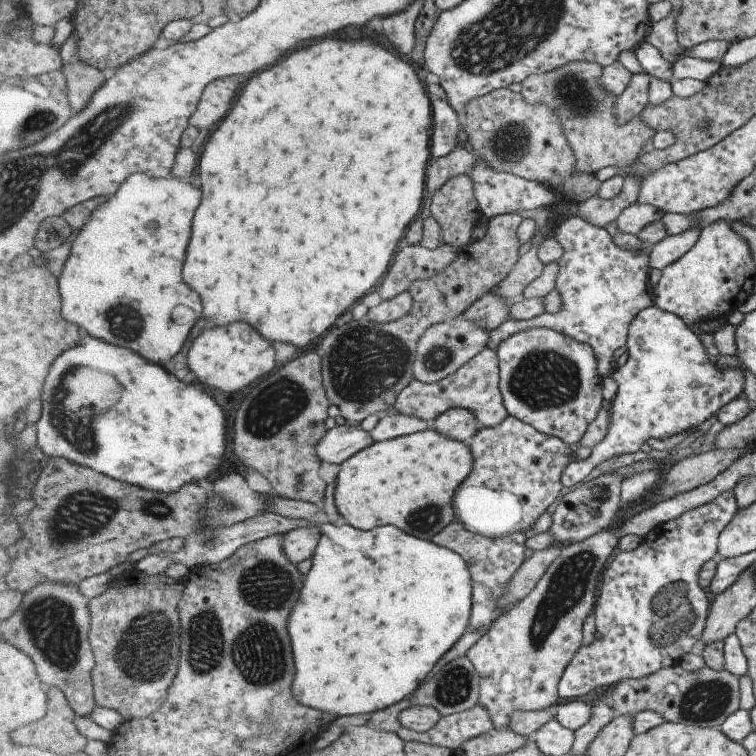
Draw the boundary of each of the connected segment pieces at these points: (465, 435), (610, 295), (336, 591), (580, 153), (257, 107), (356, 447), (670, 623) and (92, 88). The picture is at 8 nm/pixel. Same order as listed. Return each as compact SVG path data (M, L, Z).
M456 407L445 412L445 415L439 416L431 428L441 432L443 436L470 445L470 441L473 440L473 436L479 432L482 425L471 410Z
M565 218L553 229L552 236L564 245L565 256L560 260L560 278L557 288L563 294L563 310L557 314L543 313L528 320L509 318L499 329L491 331L488 347L497 351L503 340L509 336L541 326L553 328L565 336L591 344L599 358L598 369L603 379L615 370L613 354L619 348L628 348L628 336L633 320L645 308L656 305L649 292L649 270L651 270L651 250L653 244L645 243L639 250L620 248L616 238L606 228L593 226L580 218Z
M319 522L322 538L317 546L316 555L312 559L312 567L306 574L305 592L301 594L301 604L297 604L297 612L293 612L293 620L289 620L289 632L293 640L295 660L297 660L297 684L293 684L293 694L303 704L311 708L319 708L323 712L331 712L337 717L372 714L385 708L393 707L409 697L426 679L433 675L436 665L468 632L472 617L473 576L472 570L460 553L444 548L432 540L421 540L417 536L409 536L395 526L375 528L371 532L363 531L349 524Z
M576 61L546 74L529 76L522 83L521 96L529 104L545 104L561 118L561 128L565 128L565 136L577 158L579 174L587 172L595 175L609 166L625 170L640 158L645 144L657 136L657 130L641 118L643 114L635 116L627 124L621 124L616 116L617 96L601 88L603 70L604 67L597 62Z
M325 38L313 42L301 52L293 52L289 60L281 60L277 68L253 76L245 92L237 96L237 108L229 112L221 128L213 132L207 142L207 148L201 156L199 168L203 174L205 202L197 210L197 220L193 222L193 244L189 246L189 256L185 262L185 280L195 288L205 302L205 316L215 320L223 328L205 330L193 344L189 352L189 366L207 386L217 388L227 394L239 392L245 386L253 384L259 378L265 378L275 368L275 346L273 342L289 342L305 350L313 340L323 336L341 314L345 314L355 302L359 302L367 292L371 292L379 280L387 274L395 256L395 250L403 238L403 232L415 221L423 194L425 194L425 176L427 164L431 158L431 130L433 130L433 108L431 97L427 96L426 84L423 84L415 72L415 65L409 64L401 54L385 48L373 40L345 40L345 38Z
M346 424L328 431L317 447L317 456L330 464L344 464L351 456L370 448L375 444L372 432Z
M735 491L725 492L717 500L663 524L651 532L636 550L619 550L601 578L601 596L597 596L597 608L594 609L596 630L601 634L601 640L581 646L580 652L565 670L559 688L561 701L612 689L623 680L653 675L661 668L678 665L685 654L697 651L713 602L712 595L701 585L701 568L718 558L720 535L736 519L738 512Z
M73 59L69 66L64 68L68 80L68 96L71 102L73 115L83 112L97 90L104 86L105 76L99 68L92 67L85 60Z

